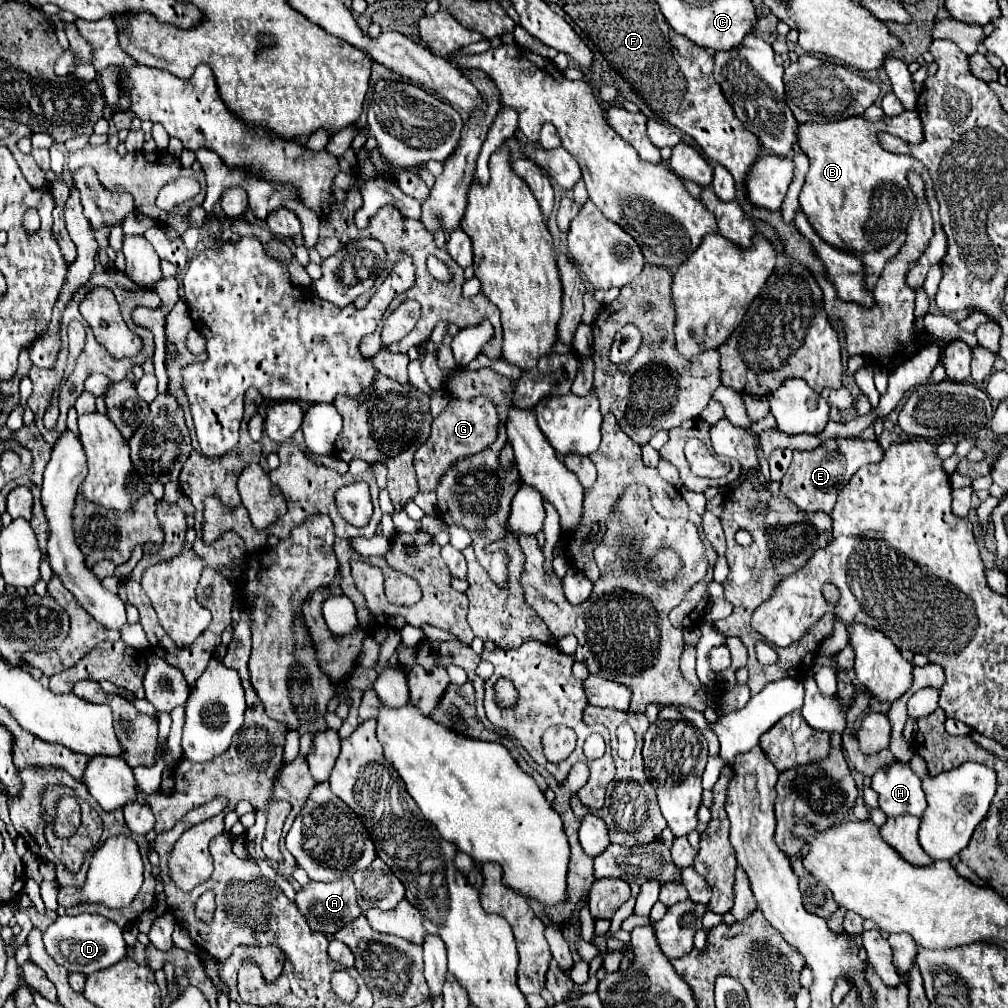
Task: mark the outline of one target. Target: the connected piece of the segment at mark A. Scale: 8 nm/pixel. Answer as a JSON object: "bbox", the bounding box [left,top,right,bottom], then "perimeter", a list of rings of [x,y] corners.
{"bbox":[295,878,361,934],"perimeter":[[[351,878],[333,880],[333,882],[313,882],[311,880],[309,884],[301,886],[301,890],[295,894],[295,902],[297,902],[299,912],[307,918],[307,924],[315,932],[323,932],[323,934],[335,934],[339,928],[343,928],[345,924],[349,924],[361,914]]]}

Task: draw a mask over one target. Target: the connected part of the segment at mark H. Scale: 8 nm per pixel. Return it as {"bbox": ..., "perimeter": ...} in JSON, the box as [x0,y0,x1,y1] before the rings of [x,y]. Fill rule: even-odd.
{"bbox":[871,762,927,818],"perimeter":[[[891,762],[879,768],[871,778],[871,788],[879,794],[879,808],[895,818],[903,814],[921,816],[927,808],[919,776],[911,772],[909,762]]]}

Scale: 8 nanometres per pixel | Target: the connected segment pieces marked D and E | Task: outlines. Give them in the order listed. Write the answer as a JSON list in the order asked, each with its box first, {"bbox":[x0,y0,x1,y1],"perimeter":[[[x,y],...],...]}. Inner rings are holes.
[{"bbox":[43,914,127,974],"perimeter":[[[77,914],[77,916],[57,916],[57,920],[43,932],[43,944],[47,954],[69,972],[91,974],[113,966],[127,952],[121,928],[101,914]]]},{"bbox":[781,438,883,514],"perimeter":[[[831,438],[823,446],[799,452],[793,450],[793,462],[787,474],[781,478],[781,492],[795,502],[805,512],[825,512],[831,514],[835,506],[837,492],[851,480],[851,476],[863,466],[871,462],[879,462],[883,458],[883,448],[877,440],[863,440],[863,438]]]}]

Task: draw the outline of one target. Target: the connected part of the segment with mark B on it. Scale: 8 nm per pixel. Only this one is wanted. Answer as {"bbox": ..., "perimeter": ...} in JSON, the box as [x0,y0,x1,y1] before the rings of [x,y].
{"bbox":[795,110,947,290],"perimeter":[[[909,110],[895,118],[885,116],[875,124],[863,116],[853,116],[833,124],[801,124],[795,152],[809,158],[809,172],[799,194],[799,204],[809,224],[827,244],[839,250],[849,250],[863,260],[865,288],[873,290],[887,260],[893,258],[905,242],[907,220],[911,220],[911,212],[915,208],[915,194],[911,192],[905,174],[909,170],[919,172],[927,184],[927,200],[935,220],[935,236],[931,238],[921,260],[911,268],[911,288],[917,290],[921,288],[929,266],[939,264],[947,254],[947,236],[939,222],[939,204],[935,200],[933,180],[927,168],[911,156],[885,152],[877,142],[877,132],[881,130],[901,136],[913,144],[923,142],[923,124],[919,114]]]}

